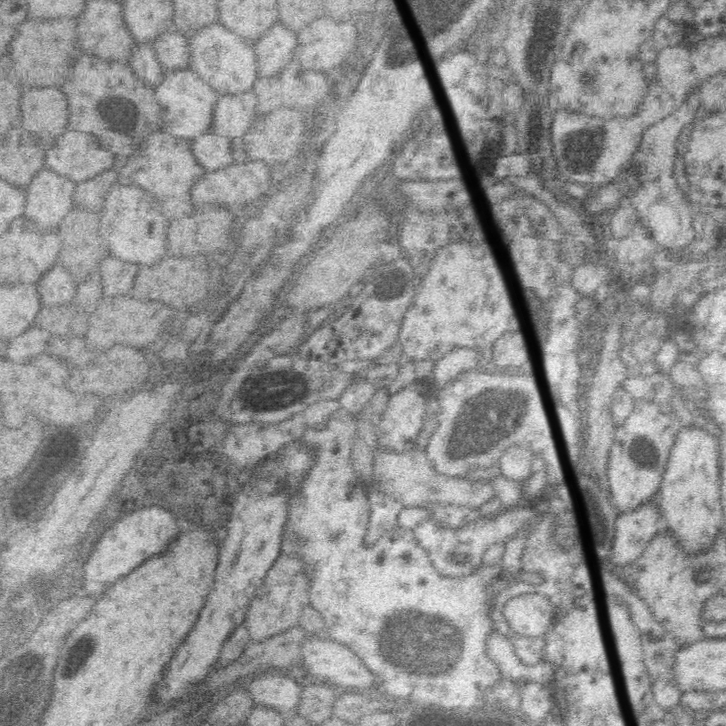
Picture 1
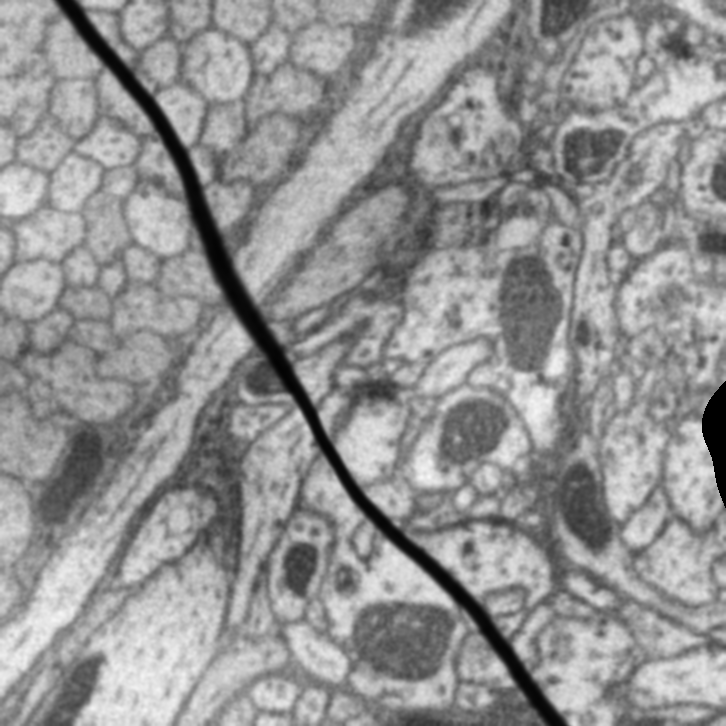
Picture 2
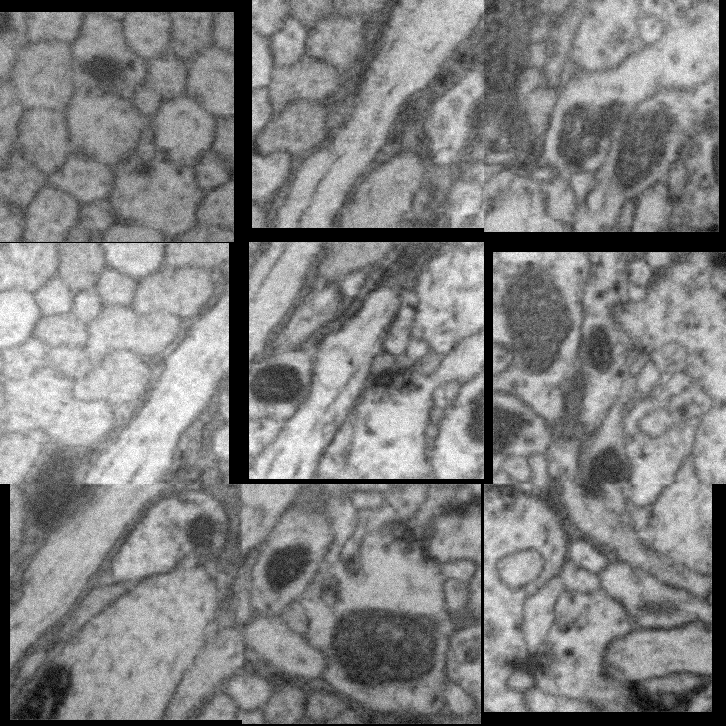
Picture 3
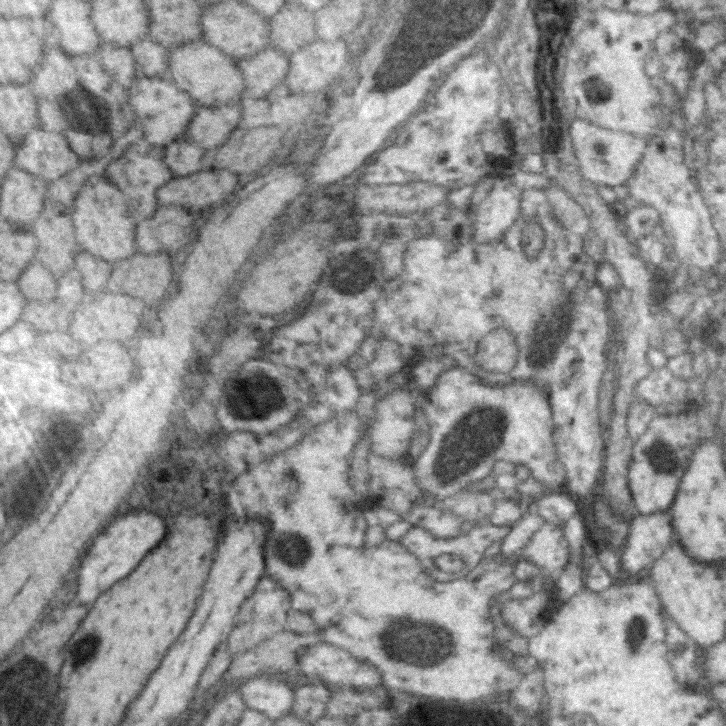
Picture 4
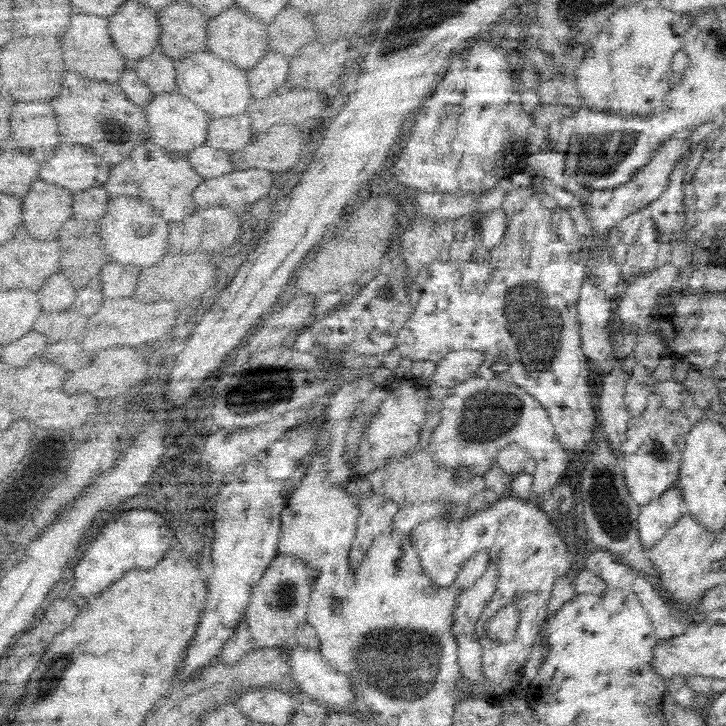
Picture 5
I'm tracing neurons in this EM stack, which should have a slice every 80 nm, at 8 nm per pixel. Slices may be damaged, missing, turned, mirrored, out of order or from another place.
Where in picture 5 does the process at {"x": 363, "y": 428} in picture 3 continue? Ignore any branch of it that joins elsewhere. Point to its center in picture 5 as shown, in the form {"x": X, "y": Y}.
{"x": 395, "y": 429}

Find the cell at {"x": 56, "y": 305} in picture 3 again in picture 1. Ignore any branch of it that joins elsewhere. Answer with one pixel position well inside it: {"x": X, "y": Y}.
{"x": 59, "y": 287}

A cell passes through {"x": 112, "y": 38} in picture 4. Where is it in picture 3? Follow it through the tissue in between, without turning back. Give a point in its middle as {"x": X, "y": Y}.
{"x": 146, "y": 29}

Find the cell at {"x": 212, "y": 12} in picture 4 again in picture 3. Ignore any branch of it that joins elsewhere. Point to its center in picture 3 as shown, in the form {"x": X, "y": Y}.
{"x": 256, "y": 3}

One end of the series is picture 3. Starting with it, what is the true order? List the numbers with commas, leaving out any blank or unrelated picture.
3, 2, 5, 1, 4

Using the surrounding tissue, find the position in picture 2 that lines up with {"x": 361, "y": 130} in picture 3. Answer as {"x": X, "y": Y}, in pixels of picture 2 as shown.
{"x": 349, "y": 150}

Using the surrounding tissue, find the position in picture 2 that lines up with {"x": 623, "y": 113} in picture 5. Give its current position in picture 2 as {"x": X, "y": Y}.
{"x": 602, "y": 117}

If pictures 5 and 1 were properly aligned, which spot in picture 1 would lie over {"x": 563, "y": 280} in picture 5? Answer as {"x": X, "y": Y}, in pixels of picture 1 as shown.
{"x": 548, "y": 276}

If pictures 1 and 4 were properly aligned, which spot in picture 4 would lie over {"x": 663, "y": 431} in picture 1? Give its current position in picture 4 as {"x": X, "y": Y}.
{"x": 680, "y": 434}

